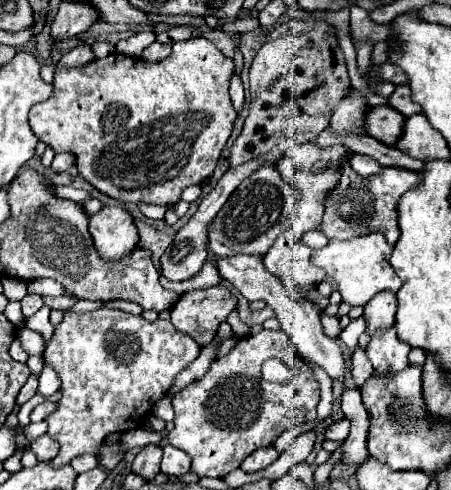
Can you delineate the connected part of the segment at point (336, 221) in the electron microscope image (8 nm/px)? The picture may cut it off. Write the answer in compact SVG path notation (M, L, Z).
M344 164L340 184L336 186L336 192L328 196L328 204L324 204L326 212L324 212L324 224L320 226L320 230L330 240L348 240L348 238L380 232L394 246L400 236L400 228L396 224L398 200L400 196L404 196L404 192L408 192L410 188L416 188L418 184L422 184L422 176L418 172L410 172L402 168L382 168L380 176L362 178L362 176L356 176L356 172L352 172L348 164Z

